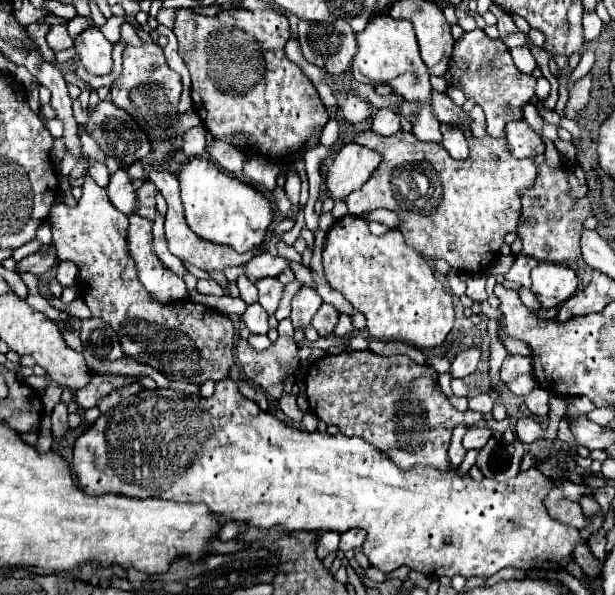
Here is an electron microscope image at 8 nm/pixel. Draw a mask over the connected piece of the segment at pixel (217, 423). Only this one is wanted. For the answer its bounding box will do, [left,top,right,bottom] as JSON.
[72,377,584,577]

